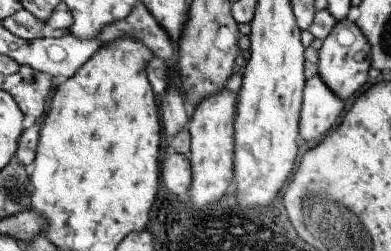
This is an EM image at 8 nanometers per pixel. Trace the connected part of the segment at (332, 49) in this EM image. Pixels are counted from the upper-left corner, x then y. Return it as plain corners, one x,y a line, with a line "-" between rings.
347,18
341,19
334,24
317,51
317,74
328,91
337,95
342,101
350,99
362,87
366,78
371,76
370,52
368,41
358,26

